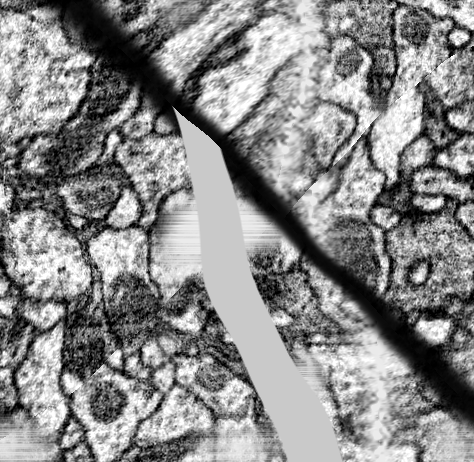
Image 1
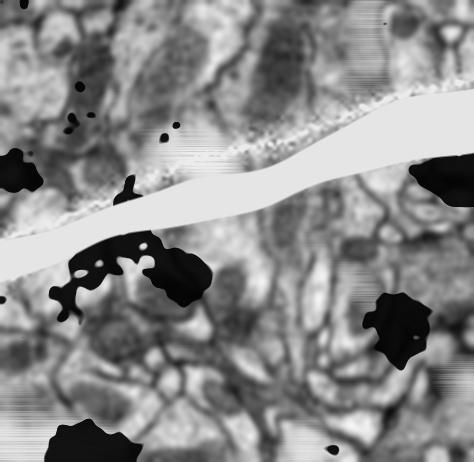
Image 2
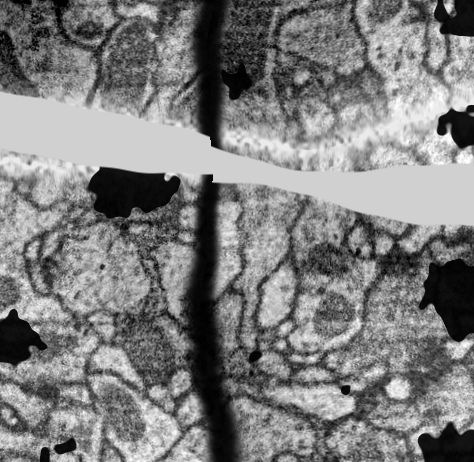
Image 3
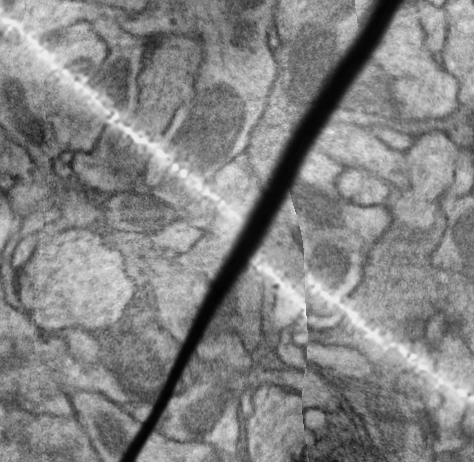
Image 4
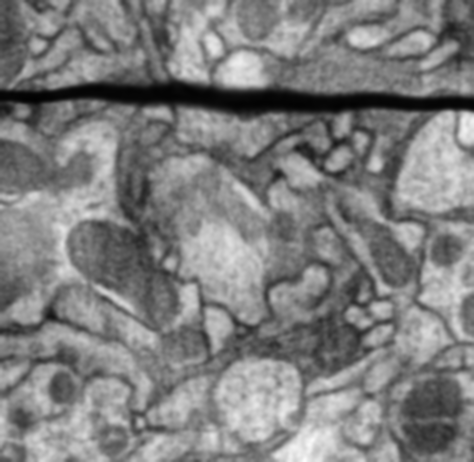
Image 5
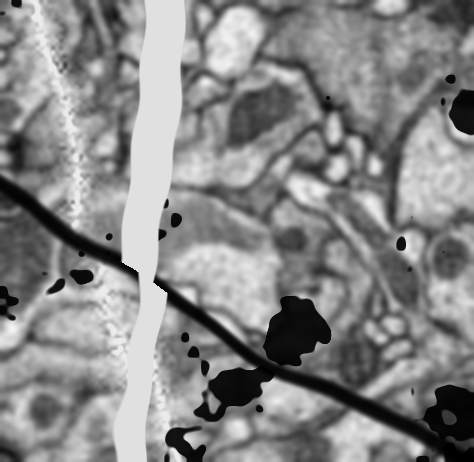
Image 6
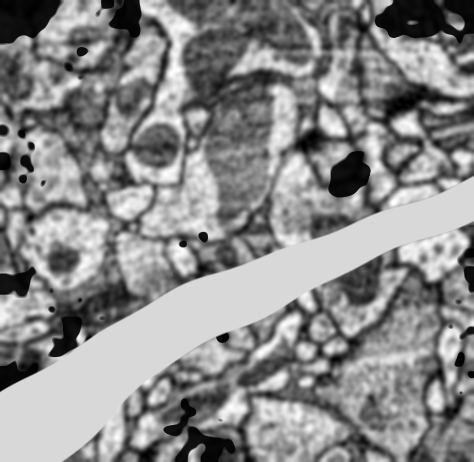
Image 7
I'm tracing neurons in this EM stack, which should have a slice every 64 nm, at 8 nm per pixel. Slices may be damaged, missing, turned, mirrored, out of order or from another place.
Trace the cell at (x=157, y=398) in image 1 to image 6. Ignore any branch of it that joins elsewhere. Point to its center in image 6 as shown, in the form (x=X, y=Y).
(x=441, y=346)

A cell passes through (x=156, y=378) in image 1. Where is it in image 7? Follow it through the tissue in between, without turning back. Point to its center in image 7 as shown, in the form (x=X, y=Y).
(x=158, y=395)

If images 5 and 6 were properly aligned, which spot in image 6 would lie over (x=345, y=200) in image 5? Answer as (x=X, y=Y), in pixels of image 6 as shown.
(x=354, y=210)

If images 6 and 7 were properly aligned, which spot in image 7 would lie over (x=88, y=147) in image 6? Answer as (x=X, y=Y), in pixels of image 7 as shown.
(x=330, y=105)

